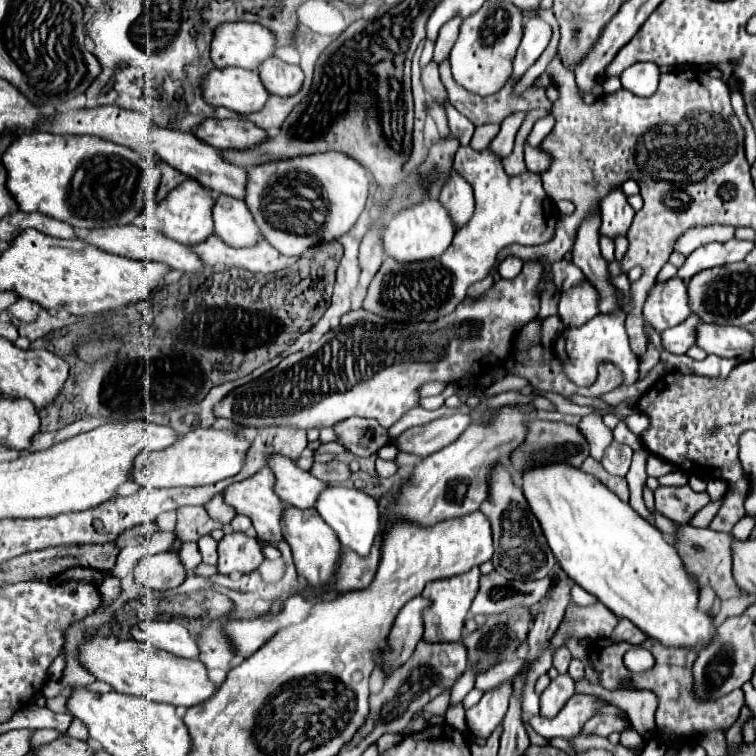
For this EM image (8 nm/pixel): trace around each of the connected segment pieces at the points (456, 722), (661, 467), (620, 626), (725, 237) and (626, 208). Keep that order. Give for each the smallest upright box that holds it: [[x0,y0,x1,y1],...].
[[446,704,466,732],[646,456,672,478],[610,618,648,646],[674,226,734,256],[600,188,634,236]]

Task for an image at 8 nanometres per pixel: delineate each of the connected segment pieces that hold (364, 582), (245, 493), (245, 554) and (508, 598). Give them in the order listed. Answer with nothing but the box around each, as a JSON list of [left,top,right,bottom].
[[336,526,384,592],[224,468,286,544],[218,532,264,574],[472,572,550,614]]

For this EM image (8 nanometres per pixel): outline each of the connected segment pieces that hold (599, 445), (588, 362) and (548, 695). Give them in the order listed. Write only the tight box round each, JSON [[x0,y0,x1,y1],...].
[[578,414,612,460],[554,312,638,386],[540,674,574,718]]

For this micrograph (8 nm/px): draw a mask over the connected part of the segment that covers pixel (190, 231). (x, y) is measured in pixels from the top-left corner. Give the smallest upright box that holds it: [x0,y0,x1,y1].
[154,180,216,246]

